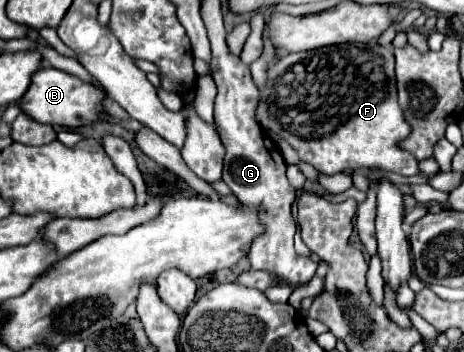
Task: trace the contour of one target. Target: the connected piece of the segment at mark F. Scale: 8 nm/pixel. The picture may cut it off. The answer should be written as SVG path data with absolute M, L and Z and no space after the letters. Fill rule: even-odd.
M378 40L366 44L346 42L280 56L268 68L266 86L260 90L256 120L260 126L284 138L298 152L300 160L312 164L322 174L338 174L346 168L380 168L402 176L422 174L414 154L400 148L400 142L410 136L412 126L406 122L398 104L394 52L392 48L378 44Z

